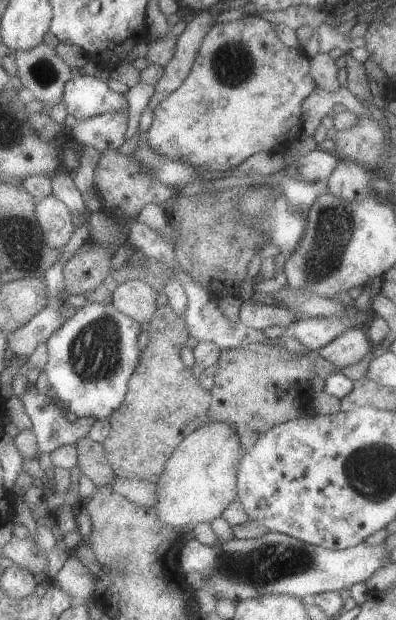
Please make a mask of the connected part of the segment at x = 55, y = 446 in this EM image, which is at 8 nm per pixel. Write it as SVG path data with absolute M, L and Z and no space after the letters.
M36 384L29 385L20 398L33 421L41 454L49 452L52 455L63 446L78 444L79 440L76 440L78 422L72 422L68 418L64 410L65 405L54 400L50 394L40 392Z

